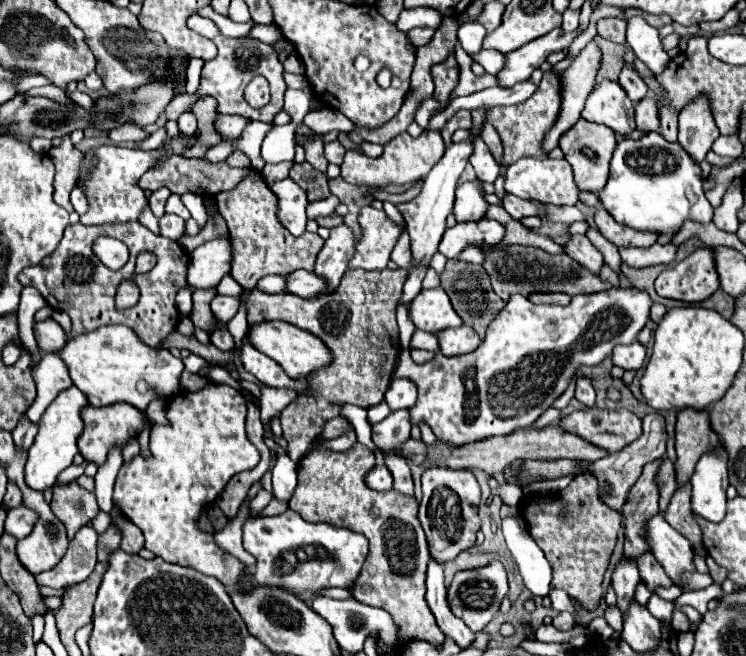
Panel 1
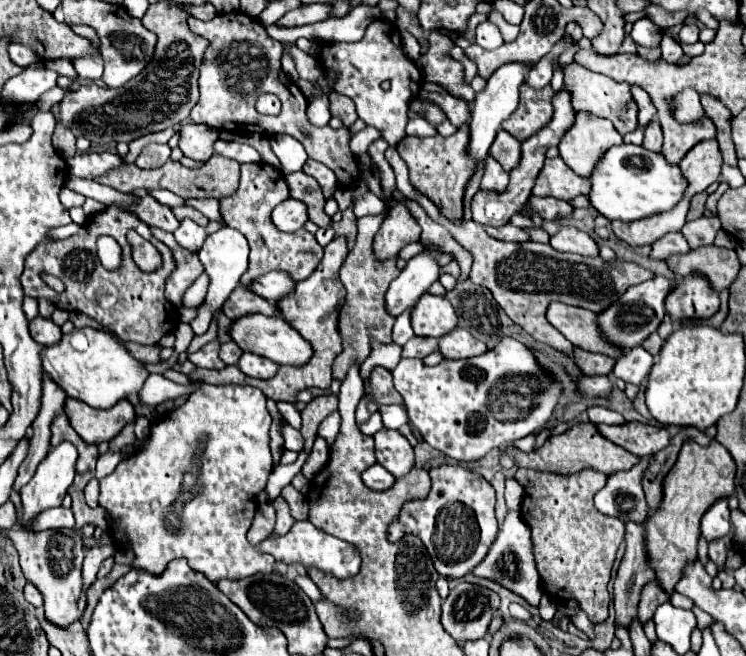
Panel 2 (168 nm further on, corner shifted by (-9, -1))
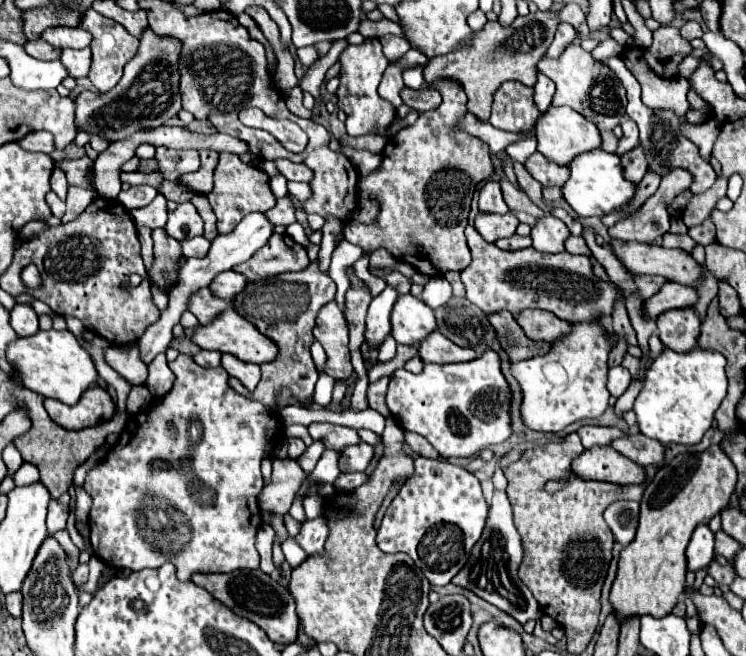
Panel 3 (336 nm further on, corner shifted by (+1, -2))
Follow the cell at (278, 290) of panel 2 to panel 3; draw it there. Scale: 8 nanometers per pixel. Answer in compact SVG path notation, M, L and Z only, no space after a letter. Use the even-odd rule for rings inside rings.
M228 270L228 272L218 274L208 288L212 290L212 294L216 294L216 298L230 300L238 292L242 292L244 286L246 286L246 278L242 274L238 274L238 272L234 272L234 270Z

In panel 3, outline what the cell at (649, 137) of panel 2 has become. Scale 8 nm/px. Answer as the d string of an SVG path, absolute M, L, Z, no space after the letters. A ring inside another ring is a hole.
M636 146L634 150L626 152L620 160L622 160L622 166L624 166L624 178L638 184L646 174L646 156L644 156L642 148Z

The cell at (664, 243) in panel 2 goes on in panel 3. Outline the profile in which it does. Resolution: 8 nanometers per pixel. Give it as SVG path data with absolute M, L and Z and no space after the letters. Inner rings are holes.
M664 234L662 240L664 248L680 248L684 252L692 252L696 246L696 242L688 234Z

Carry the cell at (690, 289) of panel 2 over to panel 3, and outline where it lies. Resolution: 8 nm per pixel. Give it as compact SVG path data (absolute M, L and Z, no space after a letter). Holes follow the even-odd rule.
M692 308L668 310L658 316L658 336L674 352L690 352L700 334L700 318Z

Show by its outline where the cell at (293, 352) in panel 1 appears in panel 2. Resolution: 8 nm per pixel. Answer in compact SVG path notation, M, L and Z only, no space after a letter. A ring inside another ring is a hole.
M248 315L242 319L236 319L232 329L230 329L232 339L242 345L244 351L256 353L260 357L272 359L278 365L292 365L292 367L302 367L312 355L314 349L312 345L292 327L288 325L282 317L266 317L266 315Z

